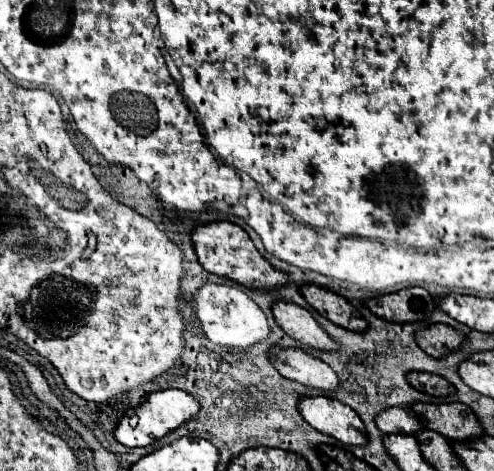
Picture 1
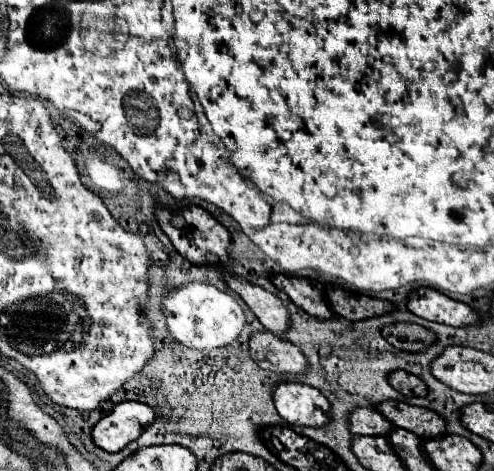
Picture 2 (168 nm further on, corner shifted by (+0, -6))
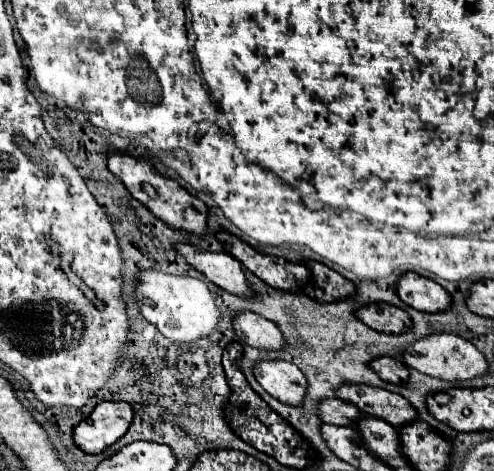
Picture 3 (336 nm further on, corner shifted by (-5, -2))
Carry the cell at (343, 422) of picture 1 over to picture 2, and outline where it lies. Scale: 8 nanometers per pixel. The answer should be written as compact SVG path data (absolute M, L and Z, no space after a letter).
M275 384L273 402L279 416L291 426L323 426L329 418L329 400L309 384Z

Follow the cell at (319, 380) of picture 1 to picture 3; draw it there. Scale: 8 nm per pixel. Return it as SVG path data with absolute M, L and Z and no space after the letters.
M242 312L234 320L234 330L236 336L240 338L242 344L258 348L258 350L284 350L286 340L280 328L276 328L274 322L252 314L252 312Z

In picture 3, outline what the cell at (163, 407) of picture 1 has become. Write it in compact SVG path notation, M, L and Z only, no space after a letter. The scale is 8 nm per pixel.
M100 402L94 412L74 428L74 442L90 454L100 454L120 440L132 424L128 402Z

